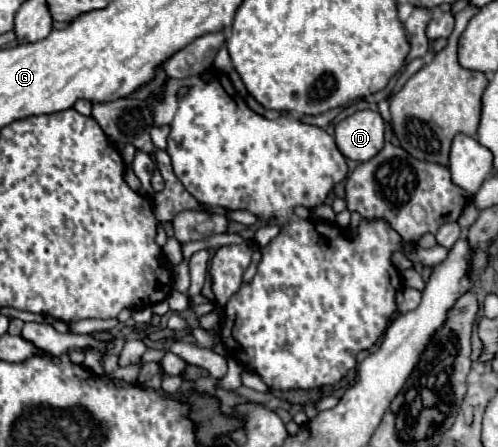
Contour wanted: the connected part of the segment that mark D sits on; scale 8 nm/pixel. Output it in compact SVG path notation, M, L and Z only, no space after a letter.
M355 112L335 126L335 142L345 158L355 162L371 160L383 148L385 122L379 112Z

